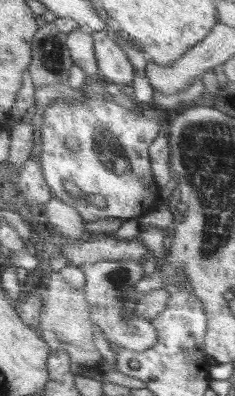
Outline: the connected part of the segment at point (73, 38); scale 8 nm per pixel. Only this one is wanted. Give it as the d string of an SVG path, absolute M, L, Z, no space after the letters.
M75 29L66 35L66 45L74 65L79 66L89 80L100 78L98 63L94 56L93 37L86 29Z

